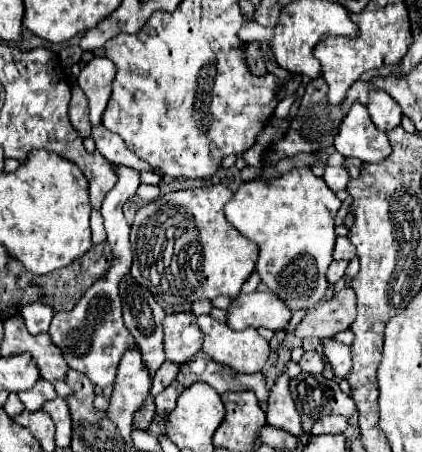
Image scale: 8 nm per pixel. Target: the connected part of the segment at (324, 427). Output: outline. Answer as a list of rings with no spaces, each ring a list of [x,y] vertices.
[[[328,415],[324,419],[318,419],[312,427],[312,433],[344,433],[348,427],[348,419],[340,417],[340,415]]]

